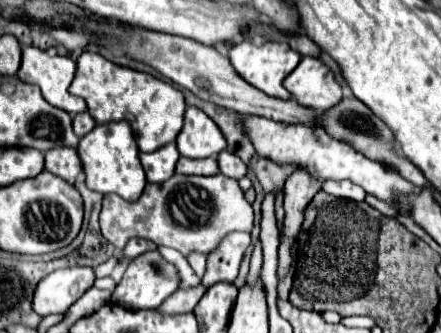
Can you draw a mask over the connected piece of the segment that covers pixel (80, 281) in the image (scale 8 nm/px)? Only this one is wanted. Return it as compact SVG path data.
M69 267L47 275L35 289L33 311L41 317L65 313L87 289L93 287L95 273L91 267Z

